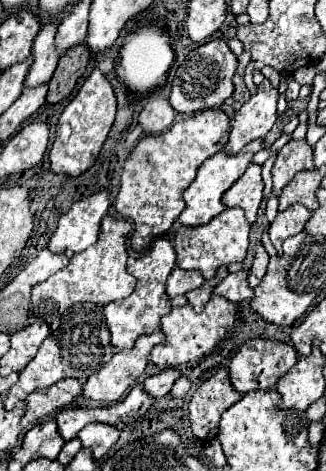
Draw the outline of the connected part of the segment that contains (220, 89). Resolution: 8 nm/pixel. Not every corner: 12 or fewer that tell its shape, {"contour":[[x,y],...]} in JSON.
{"contour":[[215,37],[179,65],[169,103],[193,115],[233,95],[237,57]]}

